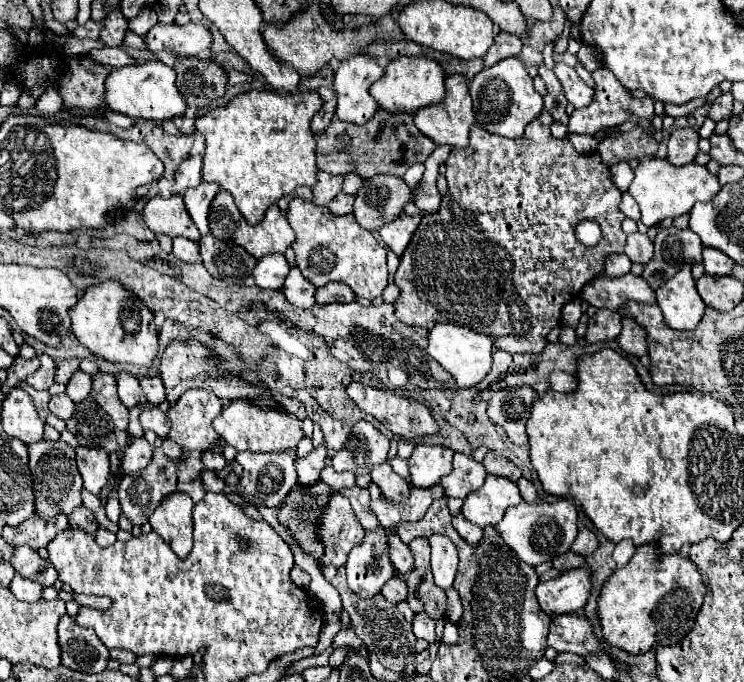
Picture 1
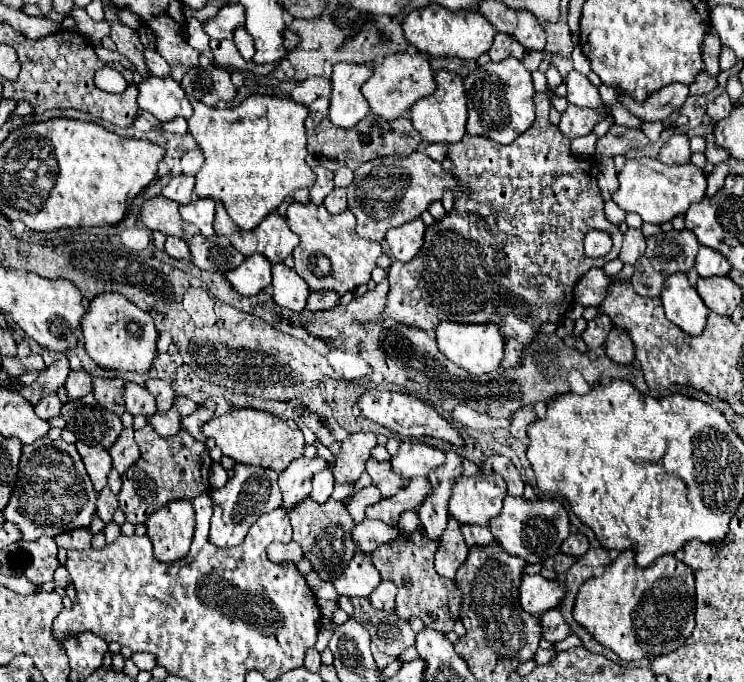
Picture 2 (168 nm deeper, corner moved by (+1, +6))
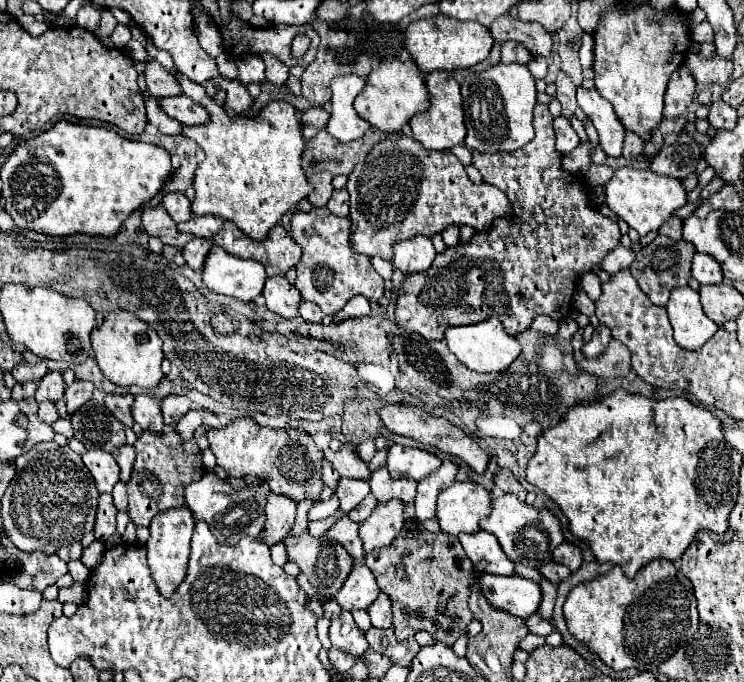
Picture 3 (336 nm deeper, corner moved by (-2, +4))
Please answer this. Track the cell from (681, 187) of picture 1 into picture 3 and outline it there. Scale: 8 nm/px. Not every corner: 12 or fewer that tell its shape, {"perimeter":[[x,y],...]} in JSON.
{"perimeter":[[617,169],[605,205],[641,237],[683,207],[681,181]]}

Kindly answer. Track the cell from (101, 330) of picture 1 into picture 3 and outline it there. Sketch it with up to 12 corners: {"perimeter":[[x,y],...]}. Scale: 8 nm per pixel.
{"perimeter":[[127,311],[91,333],[103,375],[151,389],[163,377],[159,335]]}

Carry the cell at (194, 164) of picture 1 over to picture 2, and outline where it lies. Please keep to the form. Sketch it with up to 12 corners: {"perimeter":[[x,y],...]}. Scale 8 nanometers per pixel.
{"perimeter":[[194,175],[170,179],[162,195],[176,203],[194,199]]}

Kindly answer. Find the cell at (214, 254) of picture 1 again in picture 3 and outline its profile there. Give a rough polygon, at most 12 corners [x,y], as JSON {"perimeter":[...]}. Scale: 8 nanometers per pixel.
{"perimeter":[[191,239],[183,257],[191,269],[203,269],[209,239]]}

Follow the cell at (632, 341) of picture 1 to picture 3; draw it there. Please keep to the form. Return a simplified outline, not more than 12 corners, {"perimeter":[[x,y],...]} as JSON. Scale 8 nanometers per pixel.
{"perimeter":[[611,339],[607,351],[577,363],[579,371],[603,379],[627,377],[631,355]]}

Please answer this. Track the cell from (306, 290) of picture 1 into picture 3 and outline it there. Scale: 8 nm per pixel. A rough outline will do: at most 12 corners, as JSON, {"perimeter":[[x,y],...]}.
{"perimeter":[[269,277],[265,307],[285,319],[299,315],[299,291]]}

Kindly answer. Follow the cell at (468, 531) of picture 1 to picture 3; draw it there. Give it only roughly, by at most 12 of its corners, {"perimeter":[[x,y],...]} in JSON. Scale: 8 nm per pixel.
{"perimeter":[[487,531],[459,535],[475,571],[513,575],[515,563],[503,555]]}

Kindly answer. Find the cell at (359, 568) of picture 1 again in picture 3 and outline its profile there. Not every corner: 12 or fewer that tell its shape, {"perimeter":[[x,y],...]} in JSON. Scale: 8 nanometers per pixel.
{"perimeter":[[357,563],[335,599],[345,611],[367,609],[379,587]]}

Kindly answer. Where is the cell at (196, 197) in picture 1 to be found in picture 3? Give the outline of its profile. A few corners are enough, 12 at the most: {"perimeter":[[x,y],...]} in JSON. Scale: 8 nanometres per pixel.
{"perimeter":[[191,217],[179,223],[177,231],[211,239],[221,229],[223,219]]}

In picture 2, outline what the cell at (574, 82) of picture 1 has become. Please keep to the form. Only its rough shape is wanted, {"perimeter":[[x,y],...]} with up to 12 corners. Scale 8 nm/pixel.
{"perimeter":[[570,71],[564,85],[568,101],[578,107],[600,107],[598,89],[588,77]]}

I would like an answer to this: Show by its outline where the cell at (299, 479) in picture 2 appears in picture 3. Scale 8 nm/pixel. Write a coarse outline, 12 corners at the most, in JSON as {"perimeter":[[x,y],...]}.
{"perimeter":[[267,495],[267,519],[257,539],[281,543],[295,521],[295,501]]}

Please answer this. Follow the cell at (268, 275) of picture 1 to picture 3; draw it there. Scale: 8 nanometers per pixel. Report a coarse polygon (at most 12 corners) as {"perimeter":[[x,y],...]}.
{"perimeter":[[213,243],[203,265],[209,291],[253,301],[263,291],[261,263]]}

